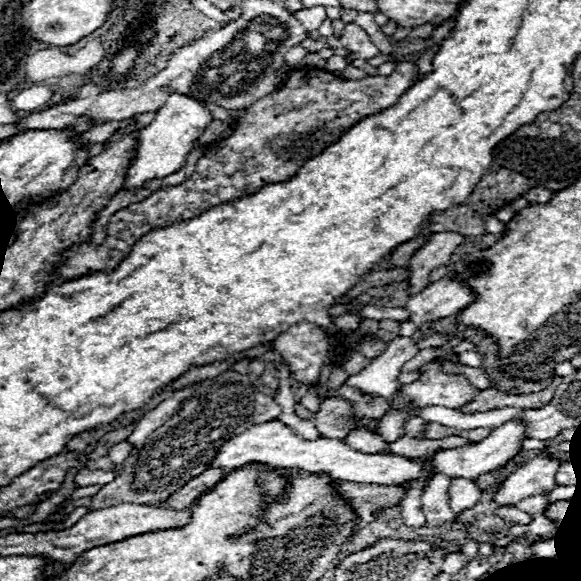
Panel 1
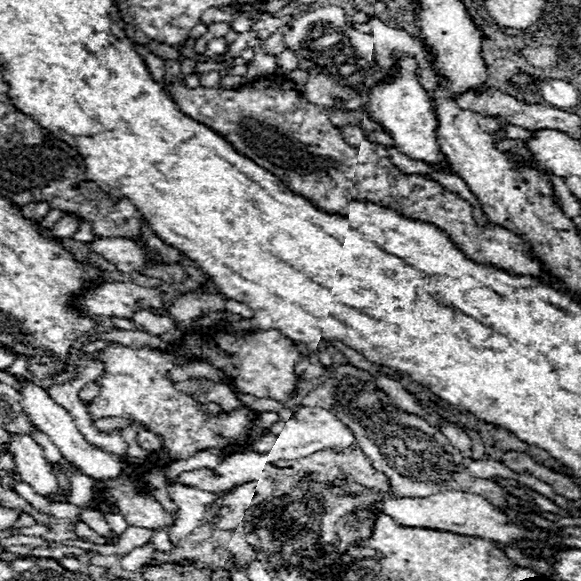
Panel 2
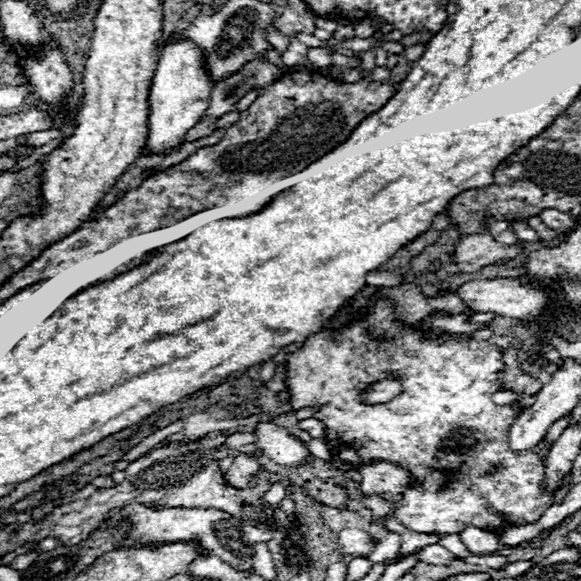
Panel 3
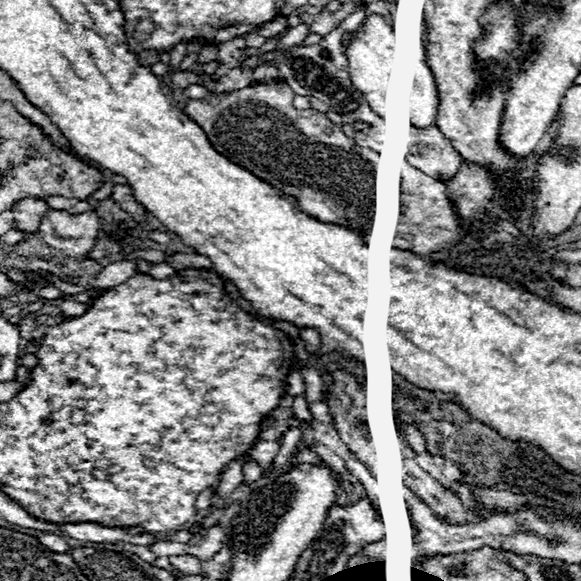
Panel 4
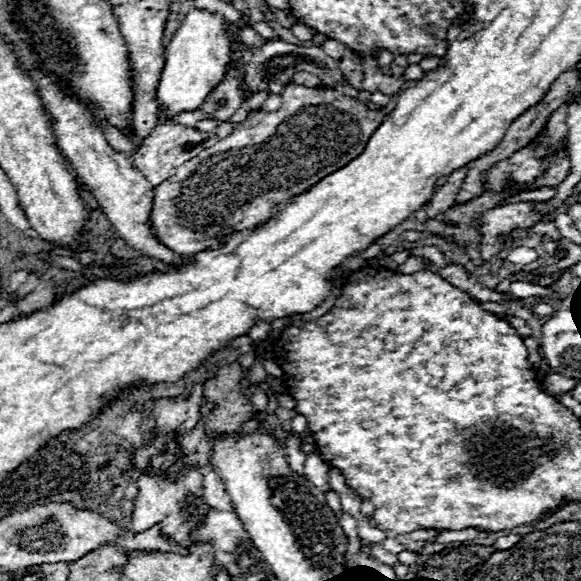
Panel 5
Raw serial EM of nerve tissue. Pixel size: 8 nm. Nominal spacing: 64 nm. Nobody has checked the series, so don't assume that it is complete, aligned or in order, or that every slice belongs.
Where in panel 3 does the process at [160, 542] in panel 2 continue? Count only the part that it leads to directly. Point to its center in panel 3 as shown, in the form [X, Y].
[395, 572]

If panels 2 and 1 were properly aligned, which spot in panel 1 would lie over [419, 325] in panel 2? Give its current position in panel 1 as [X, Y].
[163, 334]

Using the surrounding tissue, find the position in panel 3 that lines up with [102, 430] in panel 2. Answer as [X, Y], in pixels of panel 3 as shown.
[484, 435]

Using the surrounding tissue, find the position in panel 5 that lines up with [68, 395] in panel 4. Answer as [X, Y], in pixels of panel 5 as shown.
[491, 396]

